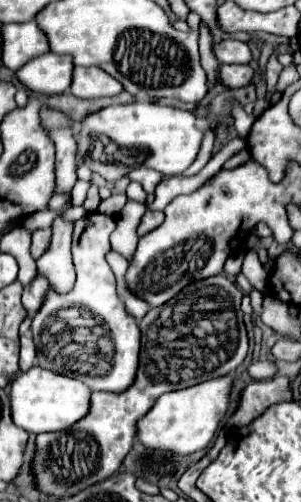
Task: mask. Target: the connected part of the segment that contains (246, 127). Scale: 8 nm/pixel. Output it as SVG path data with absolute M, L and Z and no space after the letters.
M236 100L232 101L231 115L234 118L234 126L238 132L238 135L242 138L246 138L249 135L251 126L255 122L256 118L253 114L249 116L245 112L244 107Z

